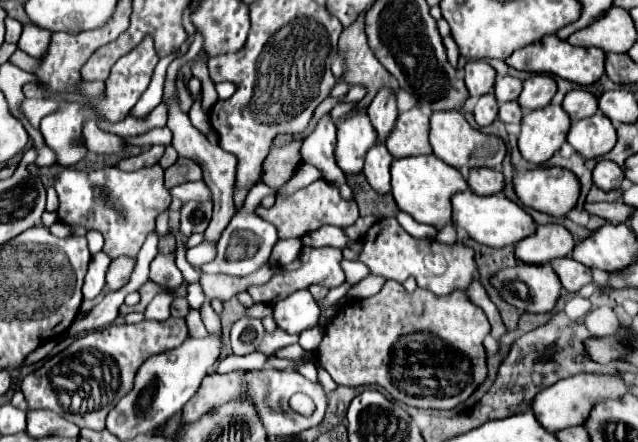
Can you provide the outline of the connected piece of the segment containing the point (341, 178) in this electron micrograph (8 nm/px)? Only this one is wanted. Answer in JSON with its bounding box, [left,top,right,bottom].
[301,114,353,200]

